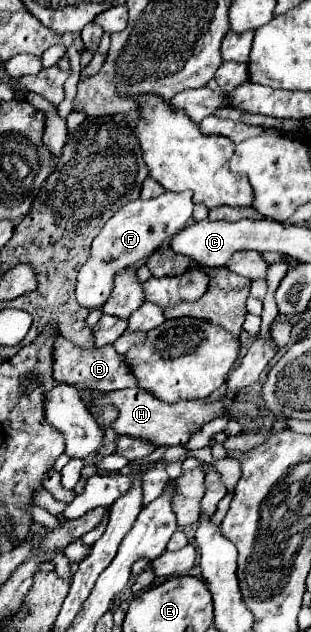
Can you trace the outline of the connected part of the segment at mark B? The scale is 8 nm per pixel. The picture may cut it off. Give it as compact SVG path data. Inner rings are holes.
M59 336L53 344L53 378L77 388L85 386L87 390L97 390L97 392L111 392L119 388L137 386L129 366L125 364L125 358L119 356L113 346L81 350L73 342L65 340L63 336Z

